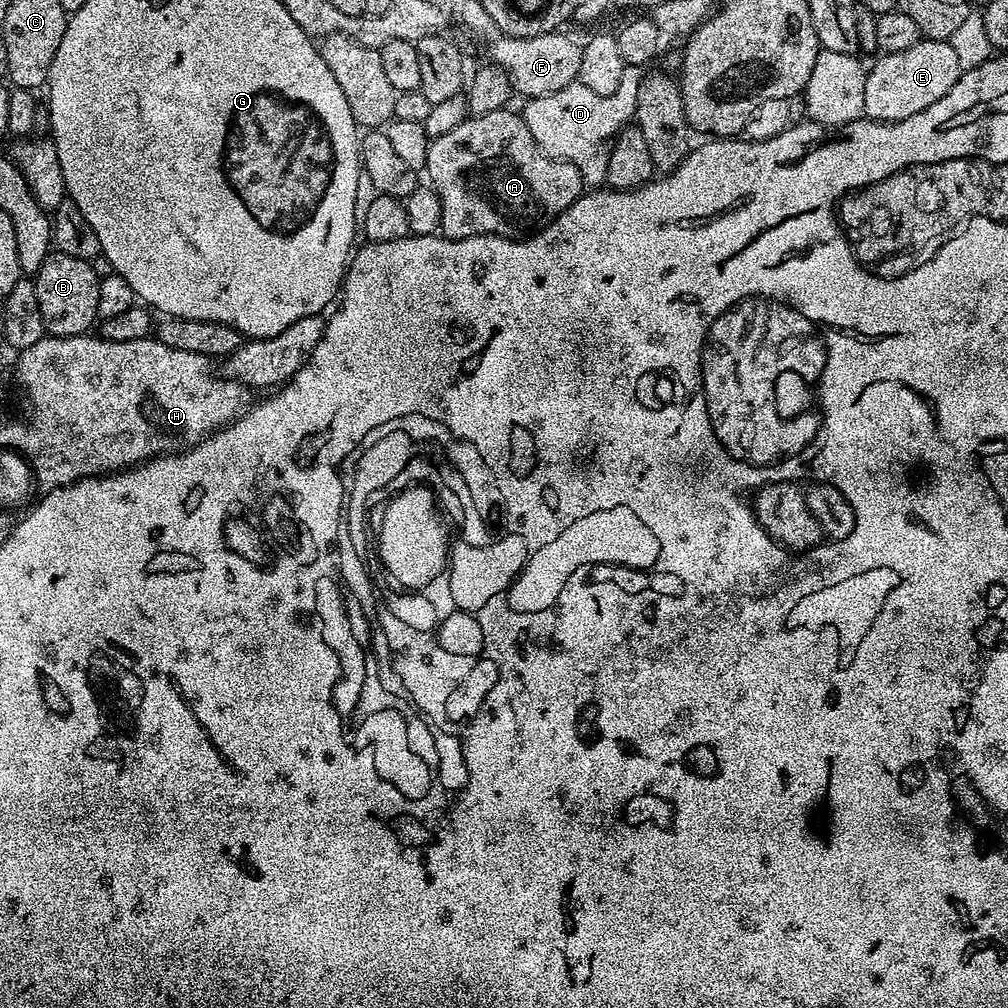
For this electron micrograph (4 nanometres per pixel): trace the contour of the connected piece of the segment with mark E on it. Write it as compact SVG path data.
M921 38L907 50L885 52L879 58L873 68L867 69L864 116L869 120L901 120L926 110L926 106L934 106L958 82L962 71L958 54L954 54L954 46L947 40Z

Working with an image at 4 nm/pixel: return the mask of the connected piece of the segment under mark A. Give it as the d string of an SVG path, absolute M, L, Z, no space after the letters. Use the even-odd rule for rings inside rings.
M507 107L495 109L492 112L482 113L481 116L469 115L467 120L463 120L454 130L446 134L435 137L428 146L428 162L426 165L427 179L440 196L442 202L442 222L440 223L440 232L449 236L451 240L458 238L470 238L471 236L510 236L519 237L521 234L532 234L541 226L556 219L558 214L565 212L572 203L585 191L586 185L584 179L580 177L580 171L570 162L558 160L548 156L534 142L534 134L526 126L523 115L519 111L508 112Z

